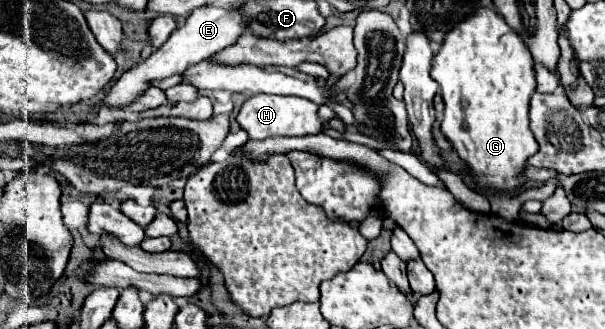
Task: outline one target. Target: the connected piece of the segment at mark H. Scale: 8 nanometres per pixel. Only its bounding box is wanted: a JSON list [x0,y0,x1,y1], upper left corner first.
[237,95,323,139]

